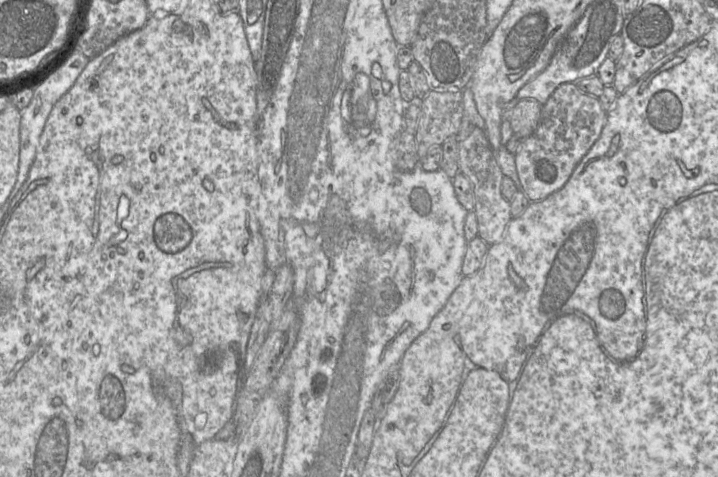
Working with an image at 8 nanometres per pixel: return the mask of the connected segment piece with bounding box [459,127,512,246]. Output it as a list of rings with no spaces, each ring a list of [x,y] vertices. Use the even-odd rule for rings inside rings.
[[[476,127],[471,134],[459,143],[459,170],[471,182],[475,198],[474,212],[478,220],[478,236],[489,246],[503,238],[512,220],[510,202],[501,193],[503,172],[496,154],[490,145],[485,129]]]

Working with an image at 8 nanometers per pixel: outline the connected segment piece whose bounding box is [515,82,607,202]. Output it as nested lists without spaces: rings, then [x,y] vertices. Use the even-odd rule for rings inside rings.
[[[574,82],[561,84],[542,106],[541,120],[532,135],[523,139],[515,154],[517,173],[524,192],[531,202],[546,199],[563,188],[576,166],[598,140],[607,120],[607,112],[599,98],[583,93]]]

